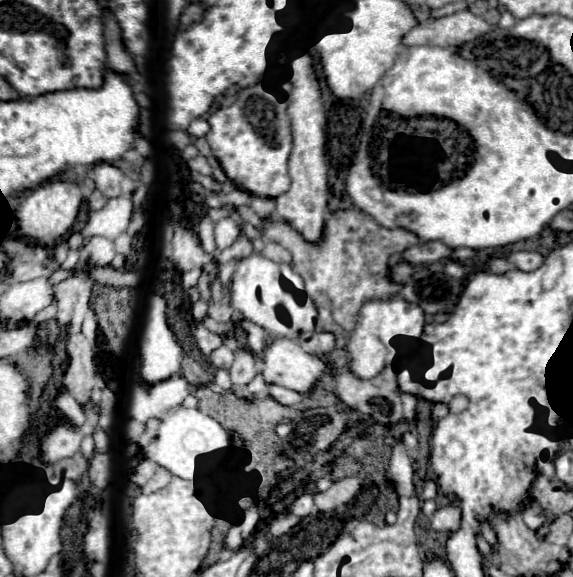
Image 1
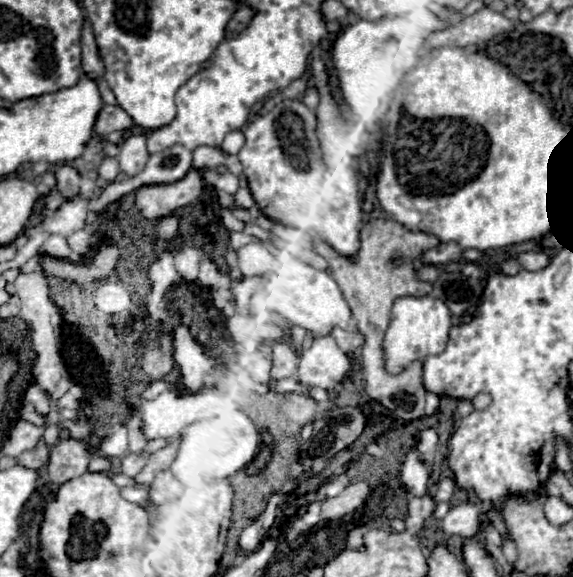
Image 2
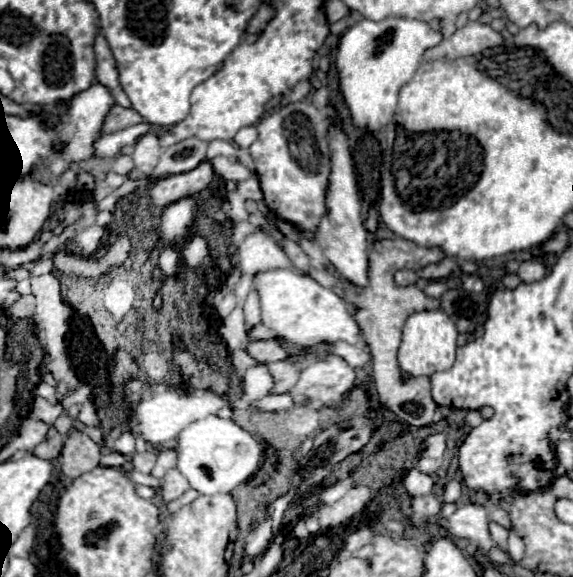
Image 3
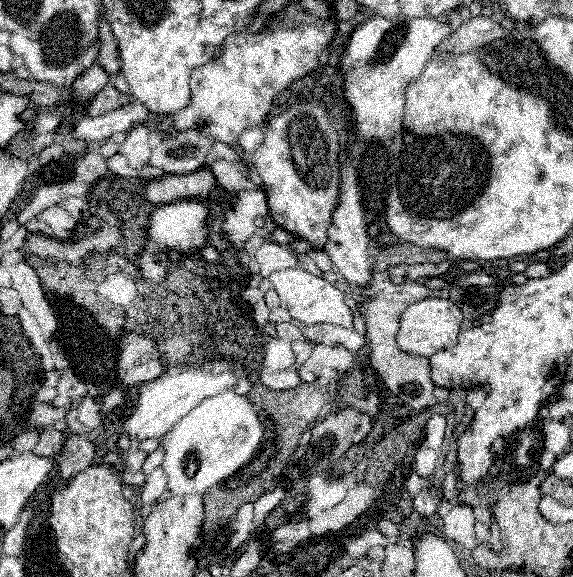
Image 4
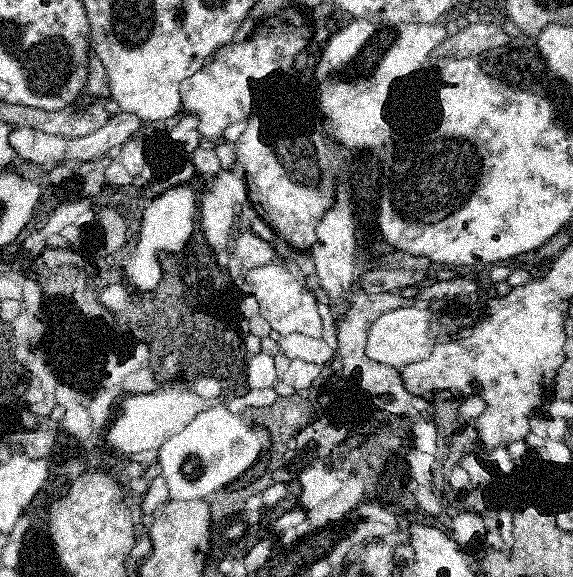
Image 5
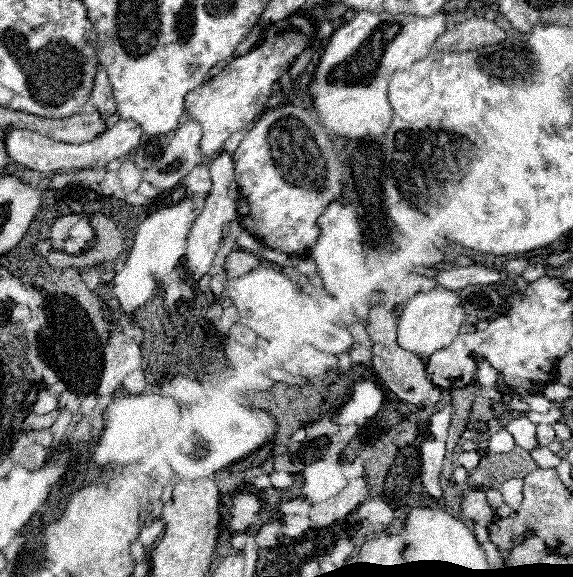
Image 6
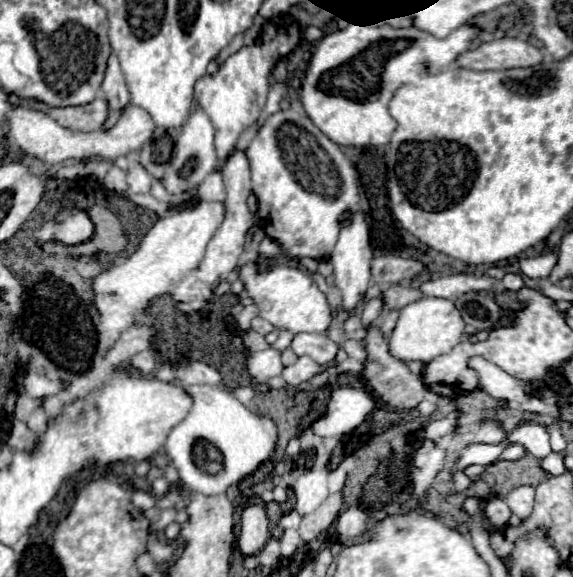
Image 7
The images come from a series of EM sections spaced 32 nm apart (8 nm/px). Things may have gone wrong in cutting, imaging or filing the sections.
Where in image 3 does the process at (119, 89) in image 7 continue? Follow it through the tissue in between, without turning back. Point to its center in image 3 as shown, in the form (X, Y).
(106, 69)

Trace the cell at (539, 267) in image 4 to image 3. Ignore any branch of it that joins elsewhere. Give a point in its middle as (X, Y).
(529, 271)

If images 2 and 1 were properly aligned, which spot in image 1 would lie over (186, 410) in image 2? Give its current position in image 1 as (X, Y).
(156, 397)

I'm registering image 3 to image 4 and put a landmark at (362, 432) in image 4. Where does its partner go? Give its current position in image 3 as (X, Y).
(360, 442)

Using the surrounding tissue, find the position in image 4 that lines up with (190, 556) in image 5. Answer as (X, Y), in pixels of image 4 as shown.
(181, 555)

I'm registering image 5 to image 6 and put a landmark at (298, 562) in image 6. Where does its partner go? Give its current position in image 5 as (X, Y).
(291, 571)

